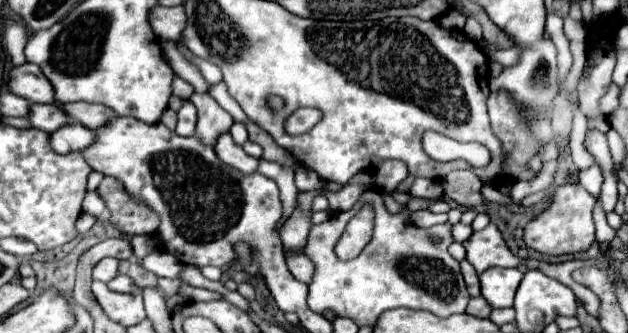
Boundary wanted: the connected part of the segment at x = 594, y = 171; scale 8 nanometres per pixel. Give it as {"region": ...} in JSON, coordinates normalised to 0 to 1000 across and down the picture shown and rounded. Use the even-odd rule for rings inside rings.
{"region":[[[943,498],[943,505],[933,505],[924,517],[924,553],[943,583],[952,595],[952,577],[955,577],[955,559],[959,559],[959,517],[952,498]]]}

